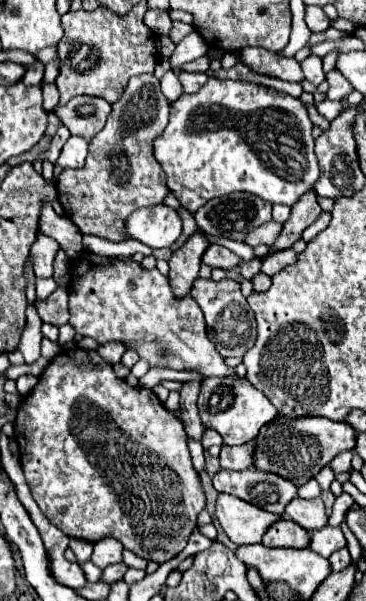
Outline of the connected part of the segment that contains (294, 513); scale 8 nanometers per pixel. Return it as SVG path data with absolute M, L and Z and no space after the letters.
M320 497L316 499L292 499L292 503L288 503L286 507L286 515L298 523L300 527L304 527L306 531L316 531L326 527L328 523L328 515L324 511L324 503Z

